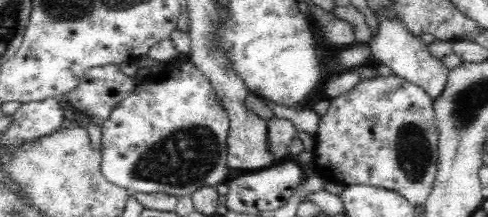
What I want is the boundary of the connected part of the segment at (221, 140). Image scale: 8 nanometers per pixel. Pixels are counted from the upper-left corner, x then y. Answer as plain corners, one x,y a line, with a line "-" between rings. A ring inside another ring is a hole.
174,31
173,42
178,57
170,65
170,72
141,76
136,91
118,103
109,118
101,125
101,172
110,183
137,194
166,192
177,198
190,196
201,187
226,183
227,139
229,117
211,82
190,60
189,35

